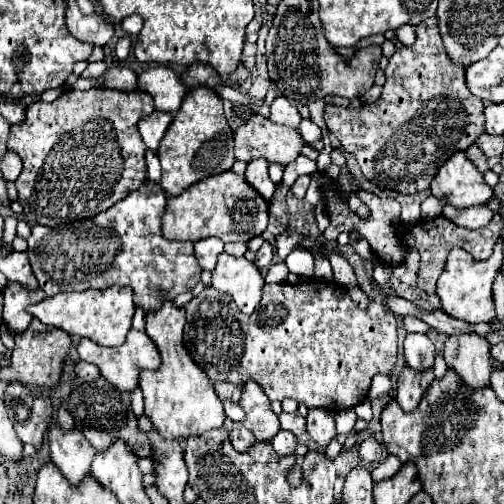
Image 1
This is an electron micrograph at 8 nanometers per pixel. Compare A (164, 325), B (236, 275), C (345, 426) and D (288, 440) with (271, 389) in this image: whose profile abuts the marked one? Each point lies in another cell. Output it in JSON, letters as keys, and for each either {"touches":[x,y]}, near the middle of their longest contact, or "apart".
{"A":{"touches":[188,352]},"B":{"touches":[235,303]},"C":{"touches":[344,409]},"D":"apart"}

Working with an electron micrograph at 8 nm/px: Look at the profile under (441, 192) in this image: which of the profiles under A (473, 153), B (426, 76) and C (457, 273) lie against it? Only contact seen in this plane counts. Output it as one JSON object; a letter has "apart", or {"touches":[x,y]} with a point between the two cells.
{"A":{"touches":[472,163]},"B":{"touches":[441,165]},"C":"apart"}

